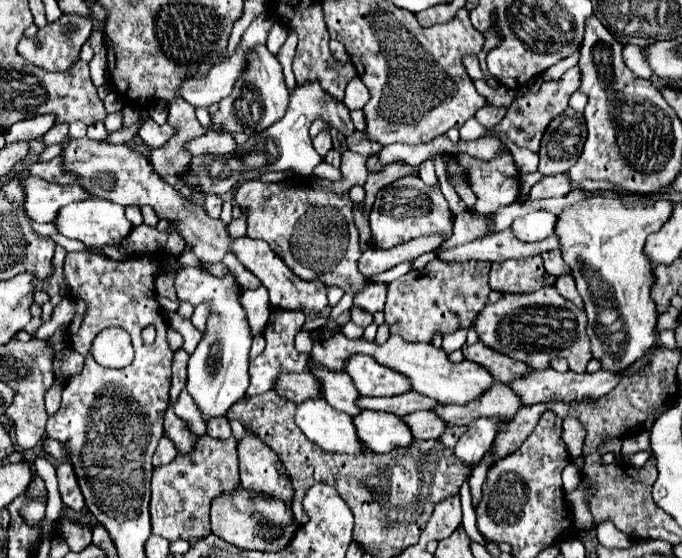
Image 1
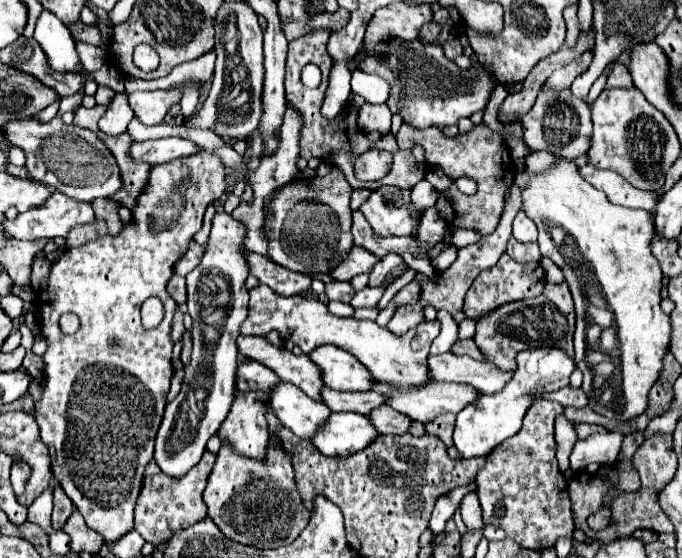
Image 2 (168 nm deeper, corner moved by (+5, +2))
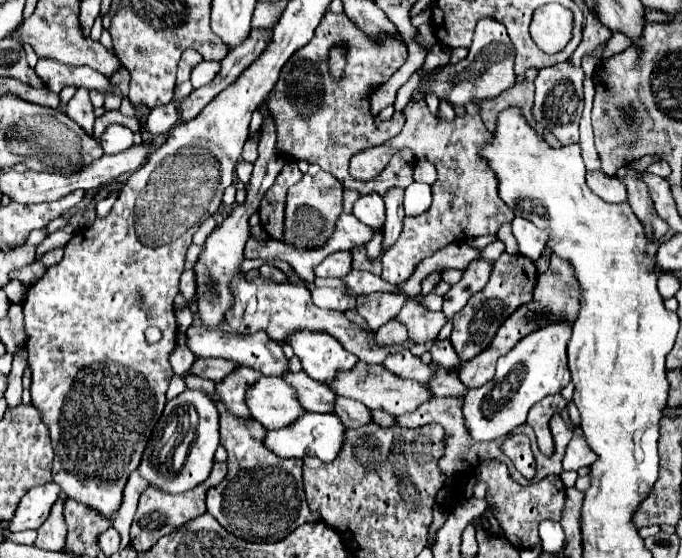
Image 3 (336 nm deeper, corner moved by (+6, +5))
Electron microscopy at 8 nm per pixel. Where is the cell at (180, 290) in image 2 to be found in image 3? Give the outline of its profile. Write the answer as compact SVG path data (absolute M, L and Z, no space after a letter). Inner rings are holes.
M184 270L180 277L180 294L184 296L186 302L190 302L194 298L196 292L196 282L194 282L194 272L192 270Z

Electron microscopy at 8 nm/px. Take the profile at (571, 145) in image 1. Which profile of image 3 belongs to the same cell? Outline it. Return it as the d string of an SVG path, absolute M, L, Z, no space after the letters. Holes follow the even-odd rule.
M568 62L550 66L550 68L540 68L536 76L536 100L532 108L534 120L550 130L562 144L574 144L580 138L578 124L582 118L582 108L584 108L584 96L582 96L582 80L584 72L582 68L574 68Z

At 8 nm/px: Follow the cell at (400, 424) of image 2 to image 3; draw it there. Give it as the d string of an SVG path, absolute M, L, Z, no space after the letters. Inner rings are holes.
M338 398L334 412L344 420L348 428L360 428L364 424L372 424L372 412L364 404L358 404L356 400L350 398Z

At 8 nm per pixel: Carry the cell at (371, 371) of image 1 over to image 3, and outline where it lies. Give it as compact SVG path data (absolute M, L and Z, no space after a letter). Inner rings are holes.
M296 332L288 344L294 348L294 354L302 360L302 370L318 380L318 382L324 382L324 384L332 384L336 380L336 376L340 372L346 372L346 370L352 370L358 362L358 358L350 352L346 352L342 348L342 344L338 344L338 340L334 340L332 336L324 336L322 332Z

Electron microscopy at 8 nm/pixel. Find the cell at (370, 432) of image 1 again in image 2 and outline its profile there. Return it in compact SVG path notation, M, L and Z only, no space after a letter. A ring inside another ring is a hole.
M333 413L323 423L323 431L317 431L311 443L319 449L321 455L327 457L347 457L371 441L375 441L379 433L371 425L367 415L359 413Z

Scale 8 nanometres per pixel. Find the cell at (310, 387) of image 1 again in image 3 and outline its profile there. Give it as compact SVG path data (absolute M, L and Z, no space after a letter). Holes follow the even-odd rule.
M198 358L188 372L194 372L200 378L208 378L212 382L224 380L228 374L232 374L238 368L236 362L226 358Z

